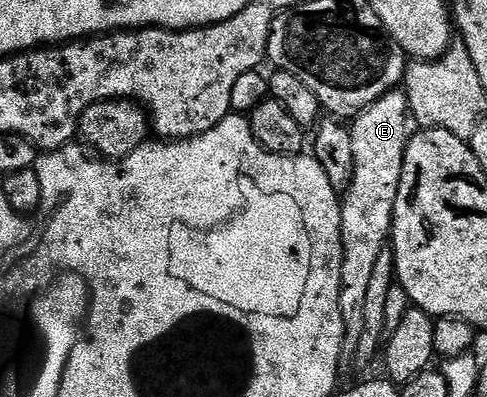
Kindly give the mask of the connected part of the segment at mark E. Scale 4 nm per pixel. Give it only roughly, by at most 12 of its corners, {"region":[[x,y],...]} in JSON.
{"region":[[401,89],[351,123],[355,173],[341,199],[341,357],[393,233],[409,102]]}

